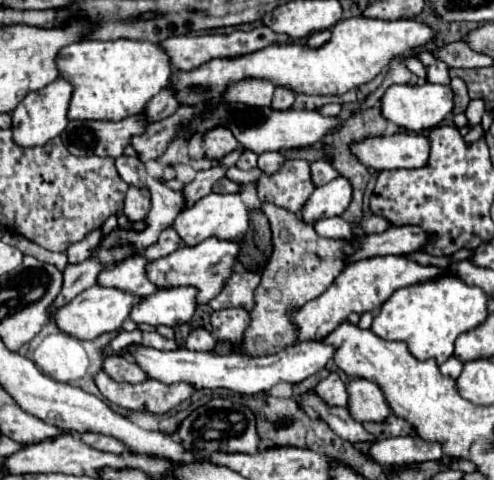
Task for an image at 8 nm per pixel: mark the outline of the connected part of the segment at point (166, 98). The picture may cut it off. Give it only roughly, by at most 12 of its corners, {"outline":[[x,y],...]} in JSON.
{"outline":[[163,88],[147,102],[147,120],[163,120],[177,110],[175,92]]}

